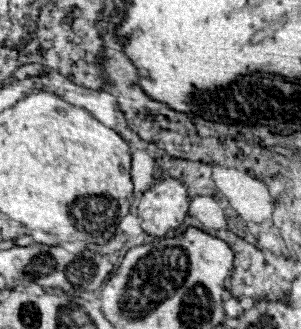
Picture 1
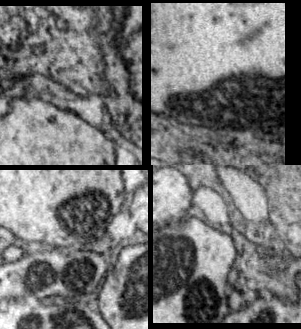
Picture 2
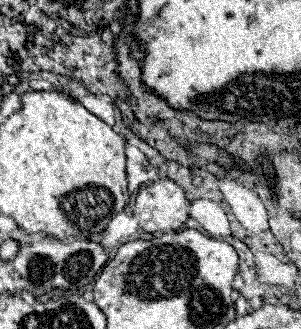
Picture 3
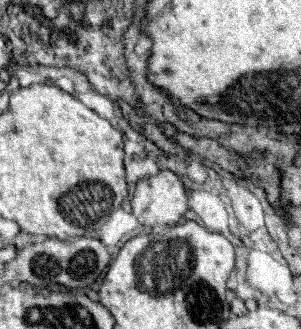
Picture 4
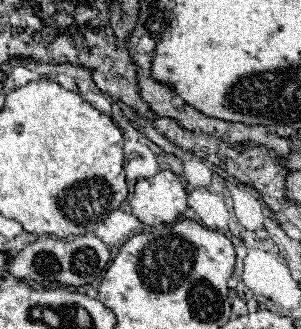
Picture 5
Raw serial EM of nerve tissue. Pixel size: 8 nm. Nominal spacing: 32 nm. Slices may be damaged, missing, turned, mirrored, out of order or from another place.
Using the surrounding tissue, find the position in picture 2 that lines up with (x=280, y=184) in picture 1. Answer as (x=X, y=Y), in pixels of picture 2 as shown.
(x=279, y=184)

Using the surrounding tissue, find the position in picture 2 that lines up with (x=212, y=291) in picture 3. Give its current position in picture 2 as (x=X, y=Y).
(x=208, y=284)

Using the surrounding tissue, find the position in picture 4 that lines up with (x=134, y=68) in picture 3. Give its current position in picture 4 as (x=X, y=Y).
(x=135, y=65)

